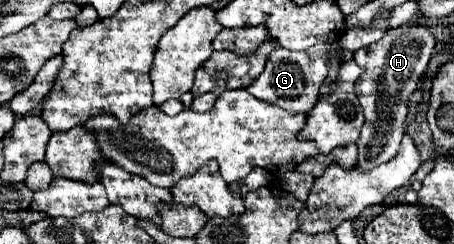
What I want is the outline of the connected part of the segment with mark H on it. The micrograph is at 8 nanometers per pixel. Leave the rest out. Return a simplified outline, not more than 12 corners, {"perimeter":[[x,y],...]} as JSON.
{"perimeter":[[403,24],[355,52],[361,172],[389,162],[435,48]]}

